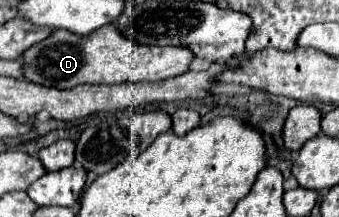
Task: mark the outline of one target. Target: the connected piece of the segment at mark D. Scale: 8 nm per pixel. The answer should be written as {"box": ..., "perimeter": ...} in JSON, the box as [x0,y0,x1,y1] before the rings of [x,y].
{"box":[23,24,195,88],"perimeter":[[[111,24],[91,32],[89,36],[77,36],[73,32],[55,30],[45,42],[27,50],[23,60],[23,72],[29,82],[53,86],[53,88],[75,88],[79,84],[121,84],[141,80],[167,80],[171,76],[189,70],[195,58],[189,48],[177,46],[141,46],[125,36]]]}

